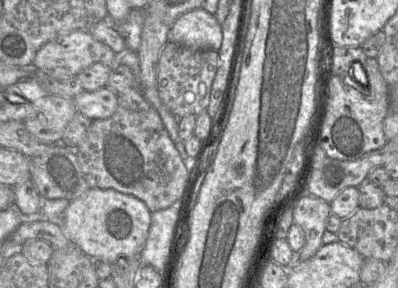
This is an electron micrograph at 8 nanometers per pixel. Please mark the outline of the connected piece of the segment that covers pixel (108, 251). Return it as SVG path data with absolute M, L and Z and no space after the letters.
M89 188L71 200L62 215L62 229L93 260L113 263L121 257L138 256L142 251L151 223L151 212L138 198L114 189Z

